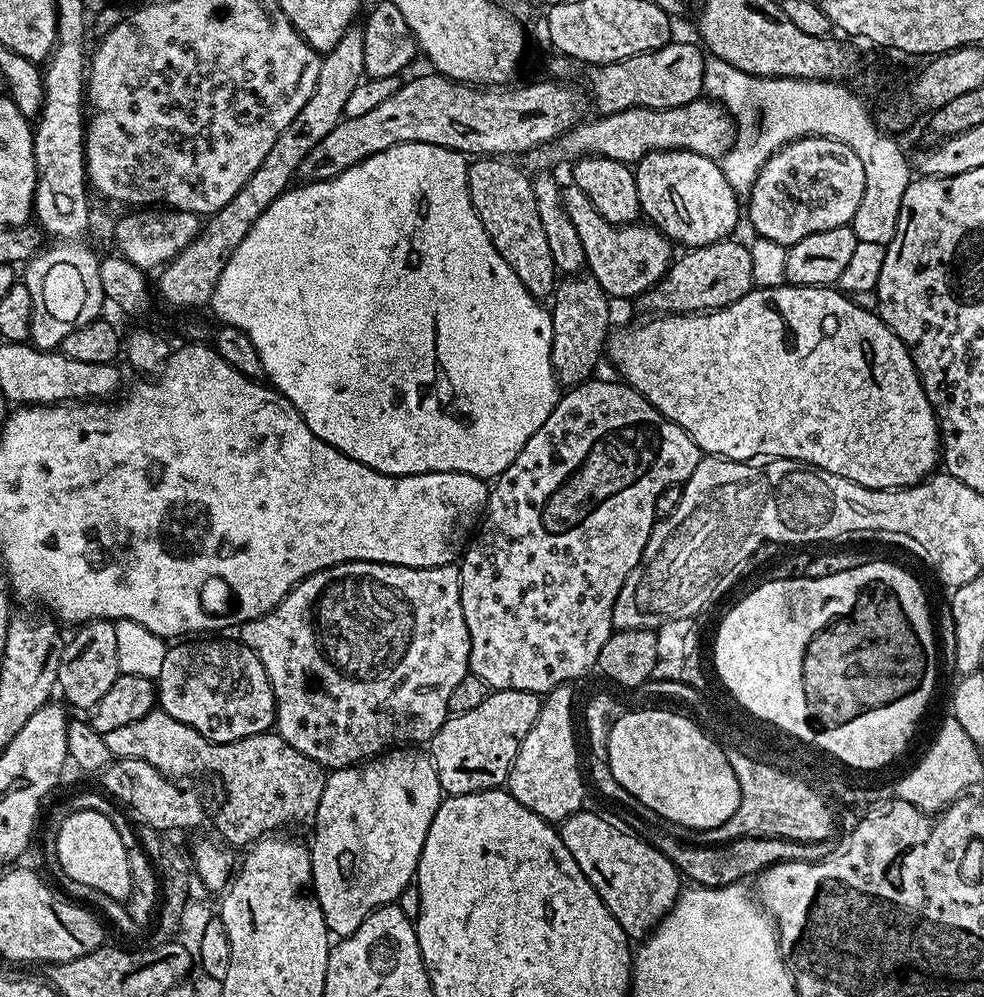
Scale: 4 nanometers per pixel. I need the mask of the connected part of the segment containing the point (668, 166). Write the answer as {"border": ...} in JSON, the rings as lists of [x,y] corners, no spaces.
{"border":[[[679,148],[665,152],[648,152],[634,165],[640,211],[646,217],[647,223],[663,232],[673,245],[685,244],[685,249],[701,248],[719,240],[729,239],[736,228],[736,223],[742,220],[742,204],[736,200],[738,194],[726,182],[723,167],[713,157],[694,154]]]}

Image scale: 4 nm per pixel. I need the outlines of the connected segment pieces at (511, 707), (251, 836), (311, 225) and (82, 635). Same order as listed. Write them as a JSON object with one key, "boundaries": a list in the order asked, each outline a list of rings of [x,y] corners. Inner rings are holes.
{"boundaries":[[[[502,688],[489,694],[480,706],[460,715],[449,715],[430,741],[441,793],[461,796],[507,785],[514,758],[538,718],[541,703],[535,692]]],[[[154,710],[146,714],[146,718],[138,718],[138,722],[130,722],[119,730],[103,733],[103,738],[113,757],[150,762],[150,766],[154,766],[154,770],[158,770],[163,776],[184,778],[180,776],[200,776],[203,772],[208,776],[217,776],[224,783],[225,800],[216,812],[216,828],[229,840],[229,845],[251,846],[277,830],[284,830],[287,824],[311,821],[322,798],[325,769],[321,768],[318,762],[306,758],[306,754],[294,750],[294,746],[287,744],[272,730],[259,732],[256,736],[247,736],[229,744],[214,744],[202,734],[198,734],[198,730],[170,718],[170,714]]],[[[395,144],[390,146],[390,150],[366,158],[358,166],[350,166],[350,170],[346,170],[334,178],[304,182],[299,185],[301,188],[289,187],[287,192],[281,194],[265,210],[258,218],[258,222],[254,222],[254,226],[250,226],[250,234],[246,234],[246,238],[242,238],[242,246],[238,246],[238,250],[234,250],[230,262],[226,262],[226,270],[222,270],[222,278],[218,278],[218,286],[212,295],[210,311],[220,319],[221,325],[242,330],[242,334],[246,334],[246,338],[250,338],[250,342],[254,342],[254,350],[258,350],[258,358],[262,358],[263,375],[269,376],[267,379],[270,381],[271,387],[283,394],[296,407],[298,414],[302,414],[306,426],[310,426],[312,433],[318,438],[322,438],[322,442],[334,446],[334,450],[338,450],[387,476],[417,476],[427,472],[465,472],[471,476],[495,478],[508,469],[510,462],[514,462],[514,458],[518,458],[522,446],[526,446],[526,442],[530,442],[534,430],[538,430],[538,426],[542,426],[542,422],[546,422],[546,418],[550,418],[556,401],[562,395],[562,388],[557,381],[556,371],[552,365],[551,311],[545,305],[543,308],[540,305],[543,303],[537,297],[529,294],[526,286],[522,286],[522,282],[518,282],[518,274],[514,274],[510,270],[510,266],[506,266],[502,254],[498,254],[498,250],[494,250],[478,214],[472,209],[468,193],[468,166],[469,161],[461,153],[449,148],[433,144]]],[[[89,620],[73,632],[76,633],[73,634],[72,640],[70,636],[65,643],[64,653],[60,655],[56,683],[59,691],[64,691],[63,699],[69,705],[72,703],[76,708],[91,710],[98,702],[102,702],[102,694],[106,694],[117,676],[121,675],[116,626],[110,620]]]]}

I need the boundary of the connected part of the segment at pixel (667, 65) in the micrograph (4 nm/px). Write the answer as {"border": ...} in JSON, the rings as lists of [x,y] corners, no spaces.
{"border":[[[676,38],[653,52],[593,67],[590,96],[597,113],[621,112],[631,108],[677,108],[701,99],[706,56],[701,45],[696,44],[687,44]]]}

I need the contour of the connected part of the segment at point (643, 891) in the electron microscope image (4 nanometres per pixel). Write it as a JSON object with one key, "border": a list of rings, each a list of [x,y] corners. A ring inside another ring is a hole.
{"border":[[[581,810],[574,813],[570,818],[566,818],[558,828],[562,842],[570,854],[574,854],[574,862],[586,874],[590,886],[602,898],[602,902],[614,914],[614,918],[622,926],[624,933],[630,938],[644,938],[651,933],[652,929],[668,915],[668,911],[673,908],[677,900],[680,899],[682,891],[682,877],[680,871],[656,848],[655,843],[643,840],[640,836],[635,836],[632,832],[627,832],[624,828],[619,828],[612,820],[607,820],[604,816],[599,816],[596,812]]]}

